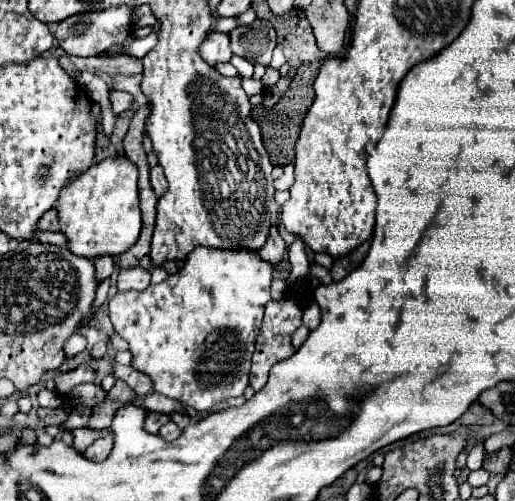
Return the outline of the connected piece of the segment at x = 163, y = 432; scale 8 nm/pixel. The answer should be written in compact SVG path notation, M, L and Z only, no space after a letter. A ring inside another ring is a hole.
M167 422L167 424L159 430L159 436L161 436L163 440L173 442L173 440L177 440L177 438L181 436L181 430L175 426L175 422Z

